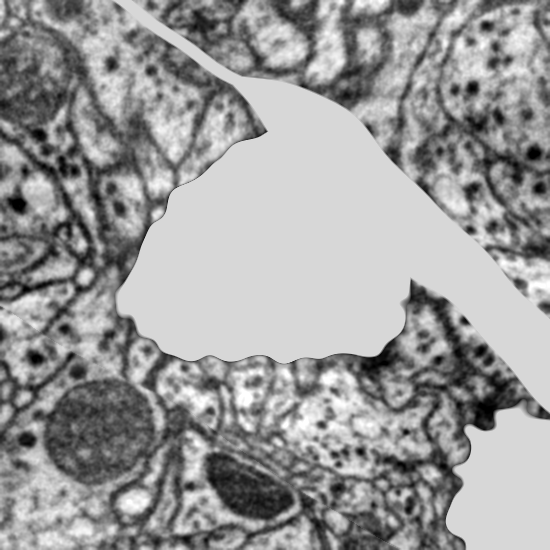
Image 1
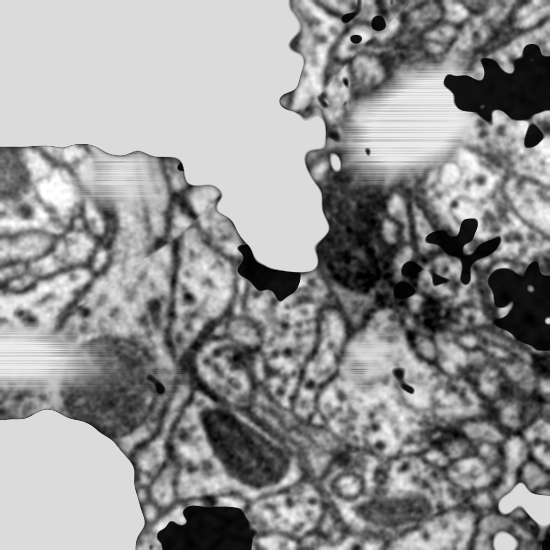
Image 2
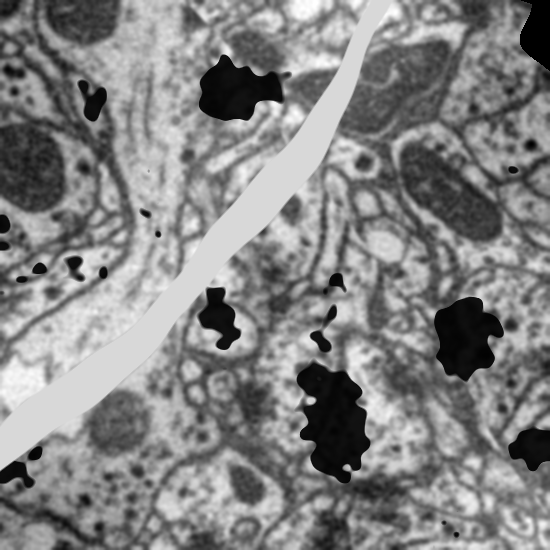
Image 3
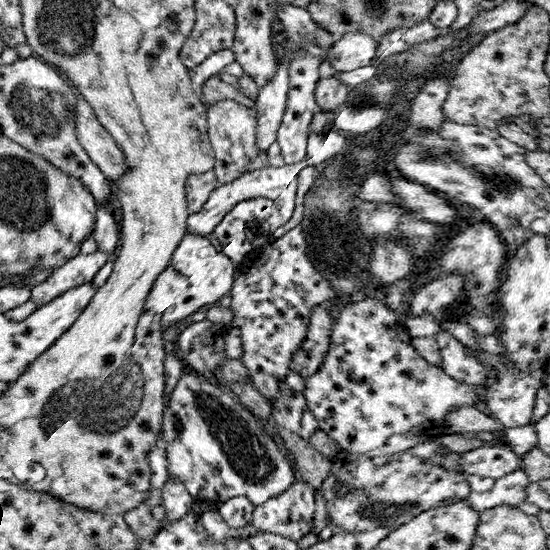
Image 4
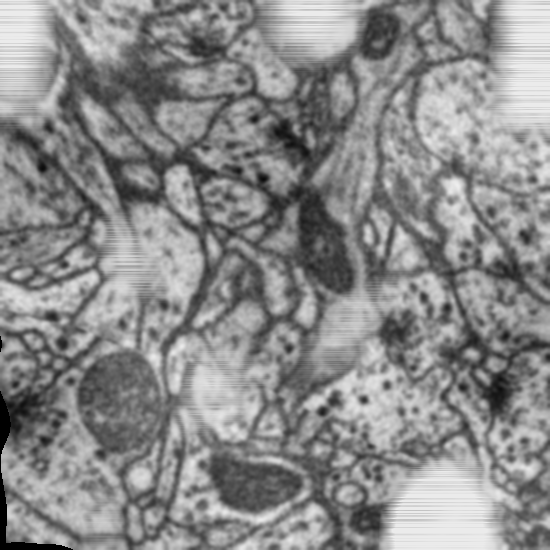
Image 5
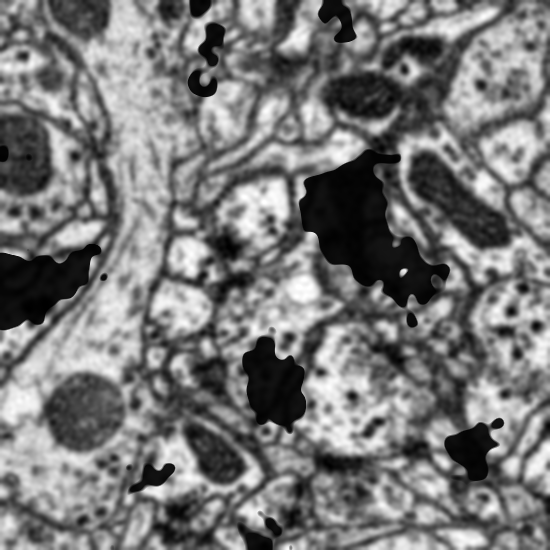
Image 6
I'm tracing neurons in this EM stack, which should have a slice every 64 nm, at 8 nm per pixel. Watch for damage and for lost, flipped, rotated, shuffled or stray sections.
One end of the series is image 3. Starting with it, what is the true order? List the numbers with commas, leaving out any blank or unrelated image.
3, 6, 4, 2, 1, 5

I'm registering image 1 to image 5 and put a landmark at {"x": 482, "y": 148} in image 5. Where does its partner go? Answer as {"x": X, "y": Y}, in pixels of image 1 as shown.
{"x": 504, "y": 113}

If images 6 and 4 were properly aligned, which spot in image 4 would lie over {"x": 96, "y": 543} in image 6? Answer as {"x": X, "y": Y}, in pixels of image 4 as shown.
{"x": 126, "y": 525}

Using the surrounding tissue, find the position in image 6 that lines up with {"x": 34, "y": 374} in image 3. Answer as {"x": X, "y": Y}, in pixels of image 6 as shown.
{"x": 31, "y": 393}

